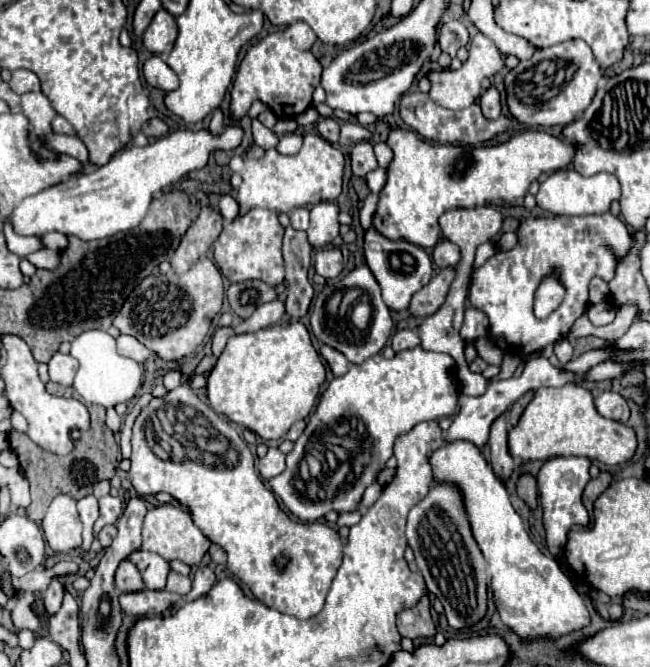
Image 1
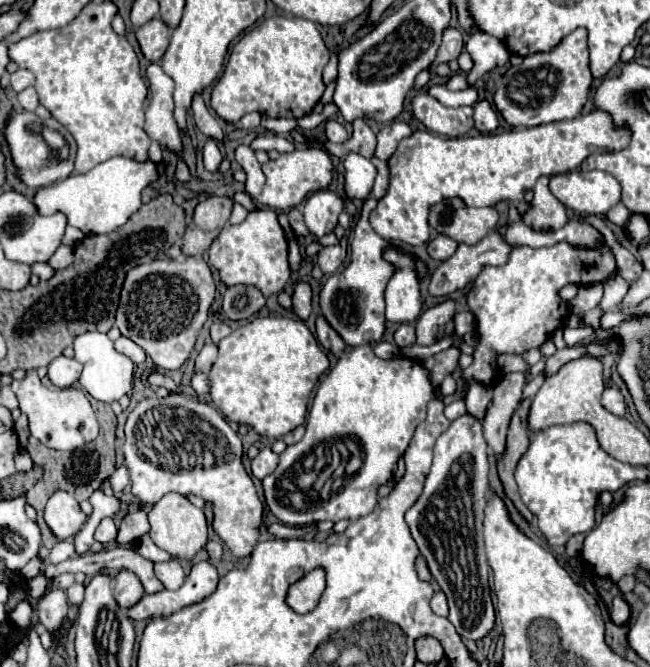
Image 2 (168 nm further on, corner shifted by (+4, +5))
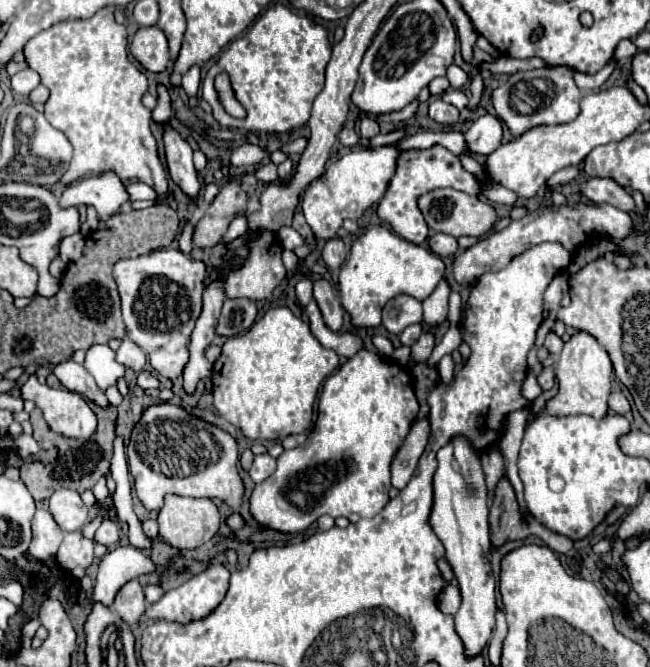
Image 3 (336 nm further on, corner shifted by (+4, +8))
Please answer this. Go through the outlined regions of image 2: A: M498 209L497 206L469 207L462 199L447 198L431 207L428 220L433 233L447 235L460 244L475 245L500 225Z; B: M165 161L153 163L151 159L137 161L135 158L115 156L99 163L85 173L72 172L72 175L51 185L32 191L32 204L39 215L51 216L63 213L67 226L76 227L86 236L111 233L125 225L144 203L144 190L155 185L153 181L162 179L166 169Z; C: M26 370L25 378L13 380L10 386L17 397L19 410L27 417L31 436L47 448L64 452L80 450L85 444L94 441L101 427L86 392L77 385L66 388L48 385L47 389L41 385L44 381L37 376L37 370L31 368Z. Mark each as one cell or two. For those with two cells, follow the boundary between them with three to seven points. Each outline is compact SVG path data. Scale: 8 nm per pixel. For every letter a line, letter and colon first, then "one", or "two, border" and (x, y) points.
A: one
B: one
C: one

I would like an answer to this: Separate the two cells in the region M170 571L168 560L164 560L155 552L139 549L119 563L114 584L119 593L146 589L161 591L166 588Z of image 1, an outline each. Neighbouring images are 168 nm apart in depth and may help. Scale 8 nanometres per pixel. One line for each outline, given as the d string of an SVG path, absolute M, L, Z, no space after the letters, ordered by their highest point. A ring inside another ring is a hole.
M142 549L132 552L126 560L137 566L146 589L161 591L166 588L167 576L171 571L168 560Z
M129 560L119 563L115 573L114 584L119 593L130 593L146 590L139 569Z

